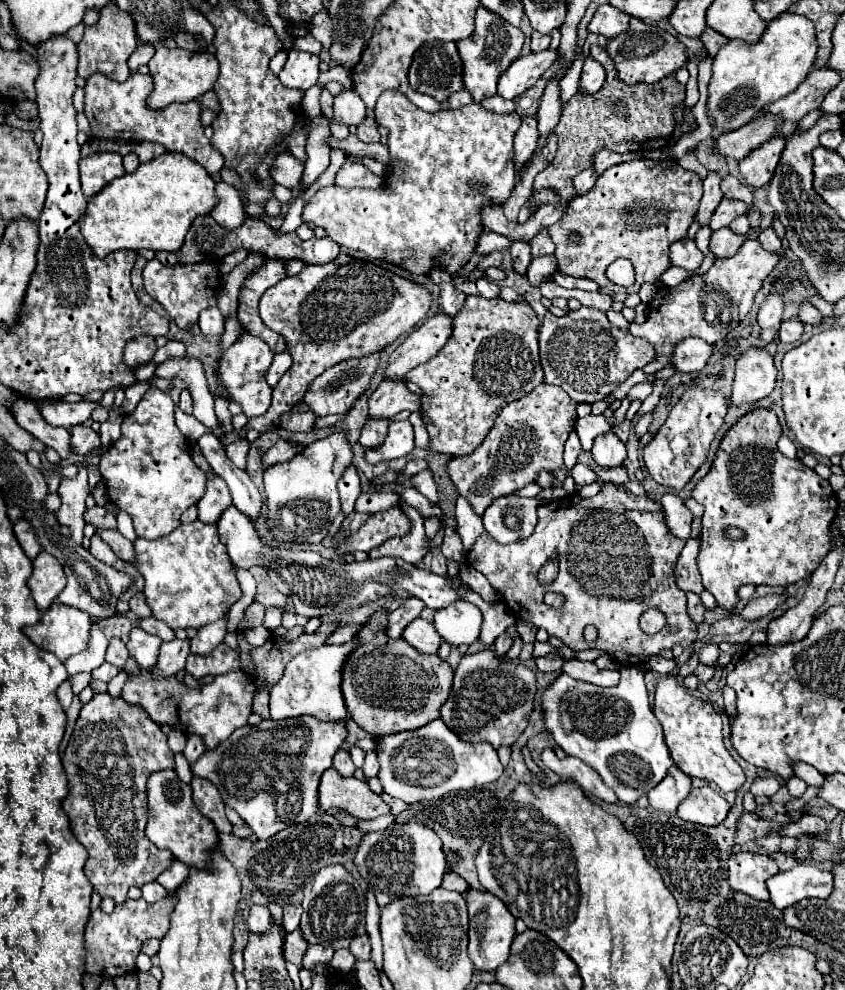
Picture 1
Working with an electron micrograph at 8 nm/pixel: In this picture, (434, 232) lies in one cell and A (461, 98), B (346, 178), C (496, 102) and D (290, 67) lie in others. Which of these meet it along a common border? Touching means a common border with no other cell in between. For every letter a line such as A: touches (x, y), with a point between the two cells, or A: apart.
A: touches (462, 106)
B: touches (360, 187)
C: touches (496, 112)
D: apart

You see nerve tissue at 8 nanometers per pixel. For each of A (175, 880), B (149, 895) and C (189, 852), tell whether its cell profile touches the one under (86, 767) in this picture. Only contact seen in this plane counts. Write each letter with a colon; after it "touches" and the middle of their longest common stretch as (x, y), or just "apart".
A: touches (165, 868)
B: touches (148, 882)
C: touches (147, 815)

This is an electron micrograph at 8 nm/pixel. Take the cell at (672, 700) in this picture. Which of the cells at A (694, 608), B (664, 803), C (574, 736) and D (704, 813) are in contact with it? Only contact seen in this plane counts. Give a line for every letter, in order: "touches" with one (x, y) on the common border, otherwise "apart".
A: apart
B: touches (682, 770)
C: touches (663, 734)
D: touches (716, 788)

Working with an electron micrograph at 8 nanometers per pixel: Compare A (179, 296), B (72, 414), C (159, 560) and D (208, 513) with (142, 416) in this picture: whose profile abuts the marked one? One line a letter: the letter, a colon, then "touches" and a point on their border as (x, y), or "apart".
A: apart
B: apart
C: touches (160, 537)
D: touches (203, 492)

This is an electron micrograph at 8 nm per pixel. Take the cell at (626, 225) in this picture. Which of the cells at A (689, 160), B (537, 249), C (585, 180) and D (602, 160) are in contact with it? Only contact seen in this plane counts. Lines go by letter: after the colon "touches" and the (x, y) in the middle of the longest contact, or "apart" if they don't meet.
A: touches (689, 170)
B: touches (551, 239)
C: touches (591, 188)
D: touches (620, 162)

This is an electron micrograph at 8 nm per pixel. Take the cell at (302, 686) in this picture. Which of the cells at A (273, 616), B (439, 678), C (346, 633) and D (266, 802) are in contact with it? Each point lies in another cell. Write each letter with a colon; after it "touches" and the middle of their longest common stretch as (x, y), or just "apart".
A: apart
B: touches (340, 677)
C: touches (338, 644)
D: touches (309, 717)

